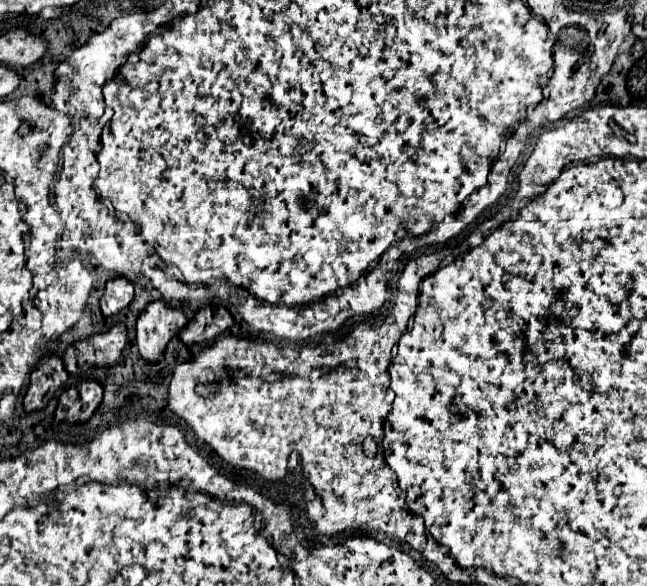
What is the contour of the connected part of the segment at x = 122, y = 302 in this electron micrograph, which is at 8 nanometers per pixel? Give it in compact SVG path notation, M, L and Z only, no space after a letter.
M114 278L106 284L106 290L100 298L100 310L106 318L122 312L134 298L134 288L126 278Z

